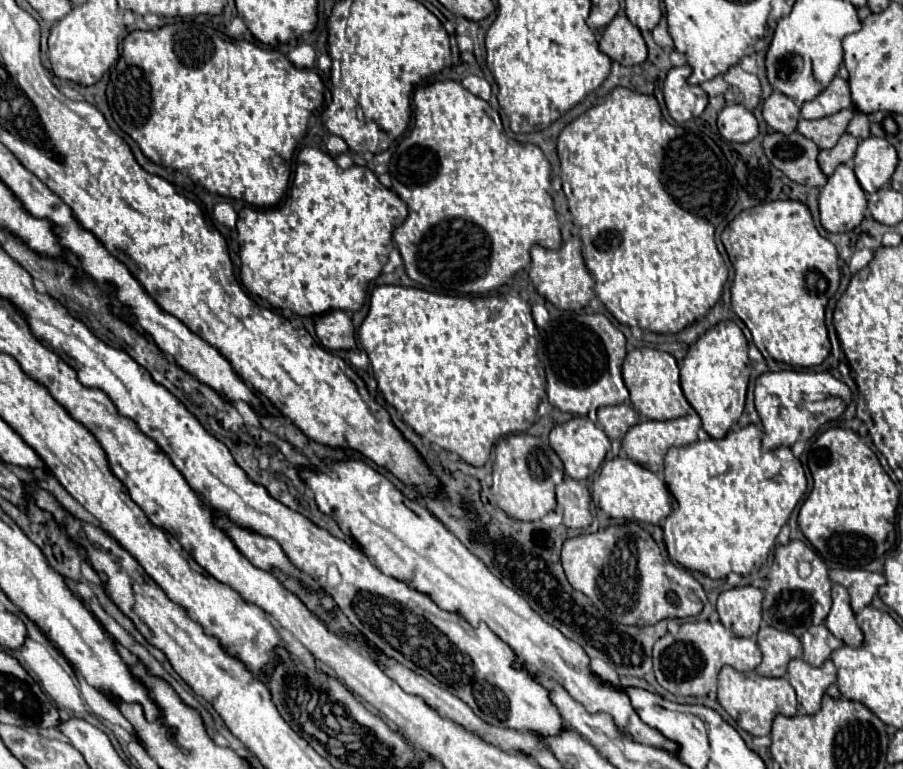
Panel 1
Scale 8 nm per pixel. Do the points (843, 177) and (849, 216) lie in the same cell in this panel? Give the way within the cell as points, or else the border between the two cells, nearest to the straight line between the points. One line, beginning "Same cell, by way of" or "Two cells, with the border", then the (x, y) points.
Same cell, by way of (849, 187), (844, 197)

